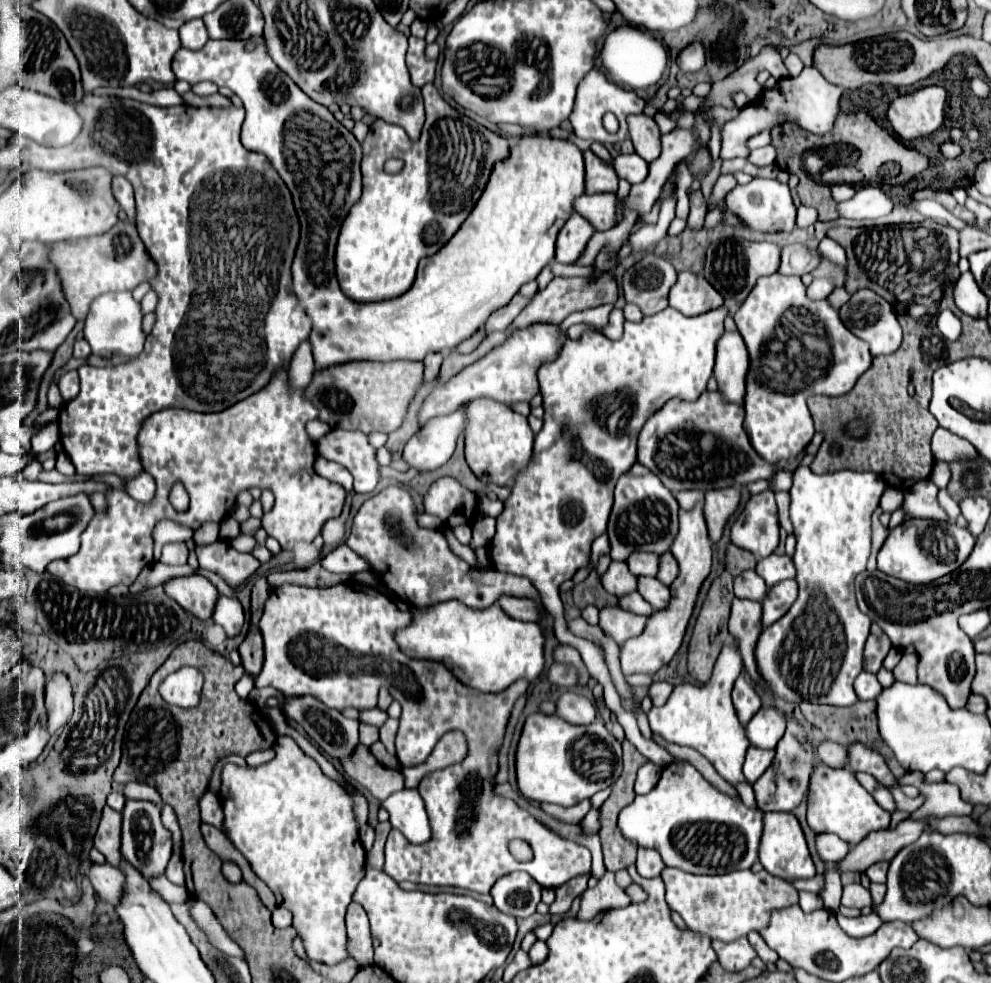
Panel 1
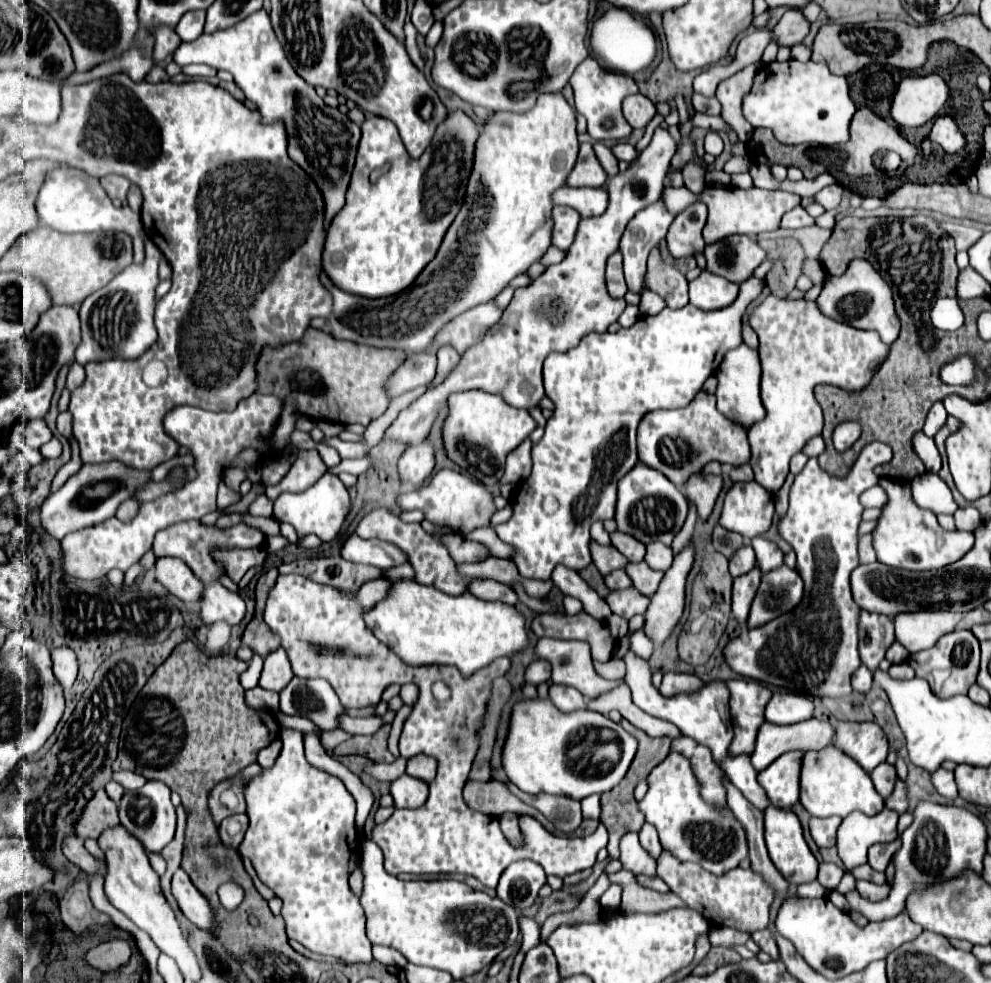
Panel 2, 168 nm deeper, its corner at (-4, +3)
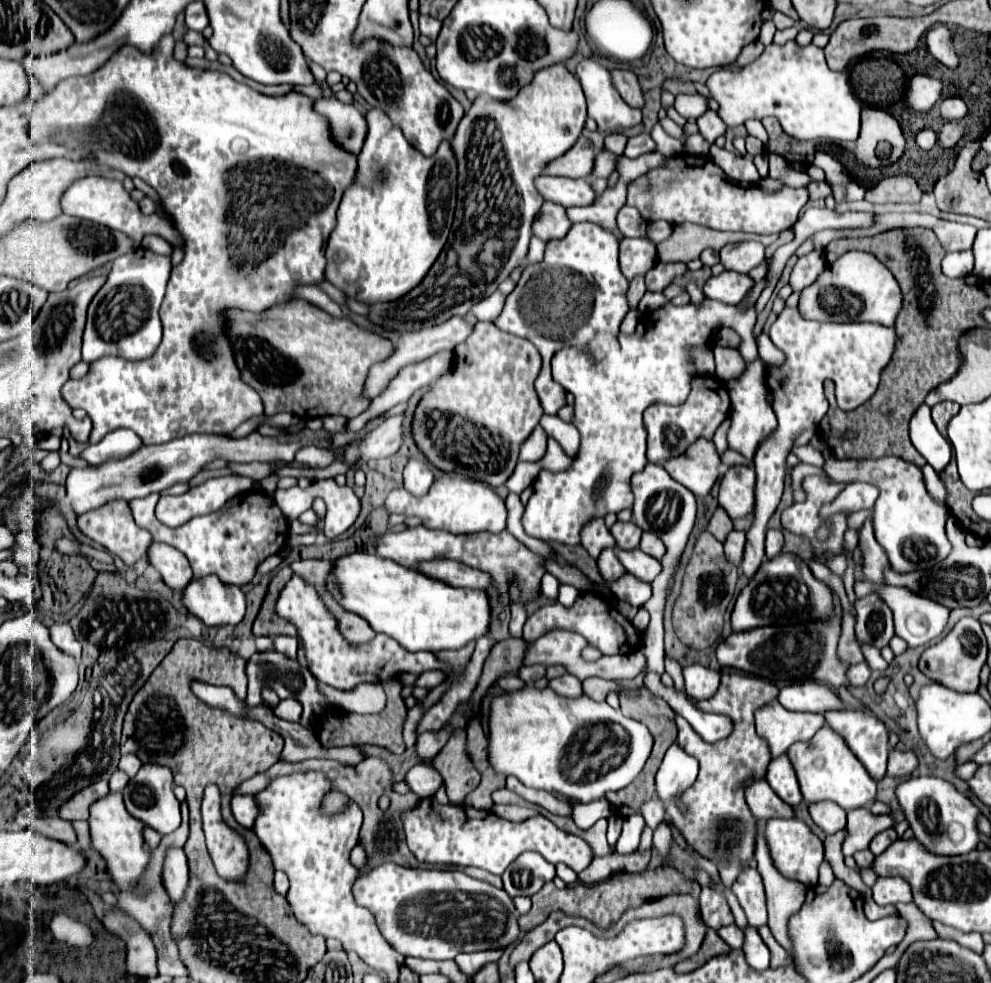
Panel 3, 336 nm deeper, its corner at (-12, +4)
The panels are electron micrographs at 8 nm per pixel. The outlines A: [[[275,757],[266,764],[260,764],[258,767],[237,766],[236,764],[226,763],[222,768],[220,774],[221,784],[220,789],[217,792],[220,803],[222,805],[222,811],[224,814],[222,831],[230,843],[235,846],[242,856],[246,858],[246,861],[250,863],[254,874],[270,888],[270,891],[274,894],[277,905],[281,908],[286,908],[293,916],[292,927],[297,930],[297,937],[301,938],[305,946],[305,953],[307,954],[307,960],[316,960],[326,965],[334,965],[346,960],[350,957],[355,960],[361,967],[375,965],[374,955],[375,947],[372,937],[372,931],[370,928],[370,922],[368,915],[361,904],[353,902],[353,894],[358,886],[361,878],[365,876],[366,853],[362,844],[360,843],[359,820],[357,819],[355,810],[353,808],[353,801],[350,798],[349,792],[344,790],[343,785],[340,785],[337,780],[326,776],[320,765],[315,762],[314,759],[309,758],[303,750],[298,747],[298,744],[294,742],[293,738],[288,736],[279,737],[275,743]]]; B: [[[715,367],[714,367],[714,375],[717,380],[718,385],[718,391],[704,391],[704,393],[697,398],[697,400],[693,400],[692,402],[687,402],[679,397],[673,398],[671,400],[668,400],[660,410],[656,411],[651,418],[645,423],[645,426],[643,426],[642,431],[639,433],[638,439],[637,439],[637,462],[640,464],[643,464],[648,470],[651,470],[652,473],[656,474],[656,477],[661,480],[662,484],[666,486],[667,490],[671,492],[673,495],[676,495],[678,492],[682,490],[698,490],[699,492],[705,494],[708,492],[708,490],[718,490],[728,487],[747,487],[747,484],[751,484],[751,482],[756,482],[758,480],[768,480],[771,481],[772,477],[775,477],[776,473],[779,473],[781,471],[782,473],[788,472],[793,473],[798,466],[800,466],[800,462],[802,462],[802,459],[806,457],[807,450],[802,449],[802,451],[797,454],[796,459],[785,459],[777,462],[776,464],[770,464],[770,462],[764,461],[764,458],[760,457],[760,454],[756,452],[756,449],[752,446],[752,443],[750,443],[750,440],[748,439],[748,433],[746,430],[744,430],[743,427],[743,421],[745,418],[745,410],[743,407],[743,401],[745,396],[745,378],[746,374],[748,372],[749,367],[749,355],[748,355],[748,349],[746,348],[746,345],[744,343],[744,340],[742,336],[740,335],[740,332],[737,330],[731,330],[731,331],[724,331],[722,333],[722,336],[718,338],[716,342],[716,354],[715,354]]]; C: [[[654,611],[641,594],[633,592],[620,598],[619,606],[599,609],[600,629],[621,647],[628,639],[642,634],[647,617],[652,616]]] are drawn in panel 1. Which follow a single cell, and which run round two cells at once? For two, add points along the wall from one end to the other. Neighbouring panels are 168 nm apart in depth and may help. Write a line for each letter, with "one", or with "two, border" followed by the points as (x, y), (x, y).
A: two, border (352, 900), (347, 906), (344, 917), (346, 950), (349, 956)
B: two, border (718, 391), (729, 401), (742, 405)
C: two, border (618, 607), (632, 613), (647, 616)

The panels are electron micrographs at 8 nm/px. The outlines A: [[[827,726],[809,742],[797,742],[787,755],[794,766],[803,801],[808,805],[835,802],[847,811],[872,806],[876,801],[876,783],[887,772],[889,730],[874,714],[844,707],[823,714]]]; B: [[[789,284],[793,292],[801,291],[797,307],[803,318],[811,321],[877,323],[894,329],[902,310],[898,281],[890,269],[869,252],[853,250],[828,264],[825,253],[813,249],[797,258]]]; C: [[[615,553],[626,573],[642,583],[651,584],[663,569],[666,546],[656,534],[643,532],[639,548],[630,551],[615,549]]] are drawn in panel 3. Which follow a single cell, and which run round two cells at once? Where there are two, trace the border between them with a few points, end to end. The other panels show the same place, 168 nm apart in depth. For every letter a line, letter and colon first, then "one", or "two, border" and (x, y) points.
A: two, border (827, 725), (841, 737), (853, 755), (876, 781)
B: two, border (828, 264), (817, 279), (801, 291)
C: two, border (638, 548), (650, 555), (661, 562)

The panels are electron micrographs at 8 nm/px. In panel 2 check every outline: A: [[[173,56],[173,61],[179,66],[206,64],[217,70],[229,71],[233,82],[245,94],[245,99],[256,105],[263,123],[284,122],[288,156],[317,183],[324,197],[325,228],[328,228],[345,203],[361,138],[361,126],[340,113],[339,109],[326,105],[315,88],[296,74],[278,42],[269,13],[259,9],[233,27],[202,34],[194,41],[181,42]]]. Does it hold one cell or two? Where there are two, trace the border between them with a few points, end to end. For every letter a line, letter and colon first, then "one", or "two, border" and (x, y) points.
A: one

